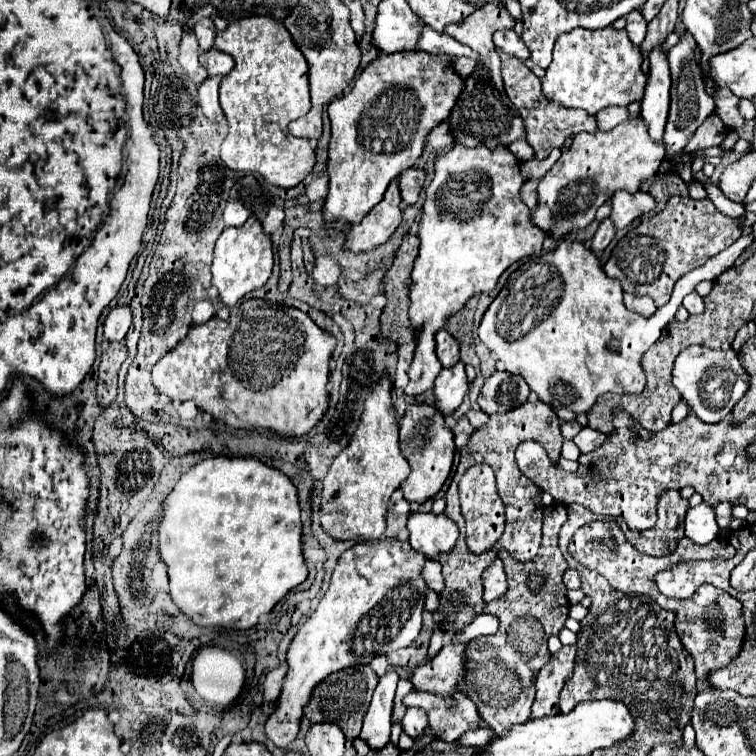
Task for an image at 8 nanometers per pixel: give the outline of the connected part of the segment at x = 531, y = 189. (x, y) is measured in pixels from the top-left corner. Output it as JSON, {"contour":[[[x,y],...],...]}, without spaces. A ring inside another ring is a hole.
{"contour":[[[526,181],[526,183],[522,185],[522,193],[520,193],[520,197],[522,197],[522,202],[525,205],[528,205],[530,209],[534,209],[538,203],[536,187],[538,187],[538,181]]]}

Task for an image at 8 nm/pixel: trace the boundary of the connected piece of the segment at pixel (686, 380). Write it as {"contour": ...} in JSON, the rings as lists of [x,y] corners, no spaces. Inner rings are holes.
{"contour":[[[690,345],[674,361],[672,385],[680,391],[682,399],[704,423],[718,423],[724,417],[728,417],[734,403],[738,403],[744,397],[744,393],[750,387],[750,377],[746,375],[746,369],[738,361],[738,353],[732,347],[724,351],[706,349],[702,345]]]}

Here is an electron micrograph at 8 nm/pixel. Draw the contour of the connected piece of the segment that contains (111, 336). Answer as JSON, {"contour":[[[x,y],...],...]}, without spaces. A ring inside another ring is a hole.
{"contour":[[[114,307],[104,321],[106,341],[122,341],[130,327],[130,321],[132,321],[130,307]]]}

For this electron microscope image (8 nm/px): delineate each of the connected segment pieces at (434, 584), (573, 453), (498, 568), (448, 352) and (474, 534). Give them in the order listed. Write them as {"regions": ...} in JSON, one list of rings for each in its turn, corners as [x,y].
{"regions":[[[[426,559],[424,569],[422,569],[422,577],[424,577],[426,585],[428,585],[430,589],[434,589],[436,593],[440,593],[440,591],[444,589],[444,579],[442,579],[440,563],[438,563],[438,561],[430,561],[430,559]]],[[[566,439],[566,441],[563,441],[560,453],[563,458],[570,461],[578,461],[578,457],[580,457],[580,449],[574,445],[572,439]]],[[[496,559],[482,575],[482,585],[484,585],[484,601],[496,601],[500,595],[506,593],[508,585],[506,585],[506,573],[504,571],[503,562]]],[[[440,329],[436,333],[436,353],[438,353],[438,359],[444,367],[452,367],[454,363],[460,361],[458,341],[454,341],[454,337],[446,329]]],[[[478,463],[470,467],[462,479],[460,479],[460,505],[462,515],[466,522],[466,545],[472,553],[484,553],[486,549],[492,549],[492,545],[498,541],[505,527],[505,514],[502,499],[498,497],[496,485],[494,485],[494,471],[486,463]]]]}

